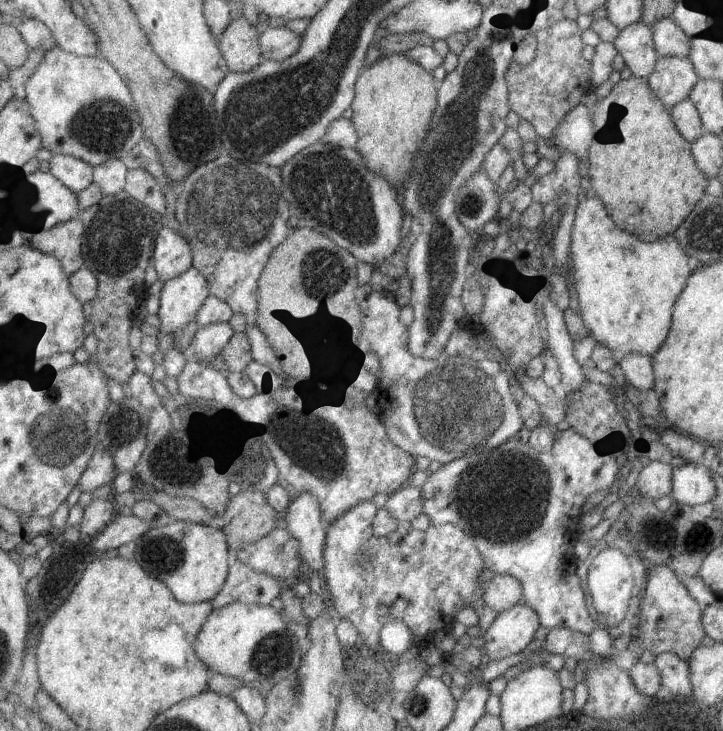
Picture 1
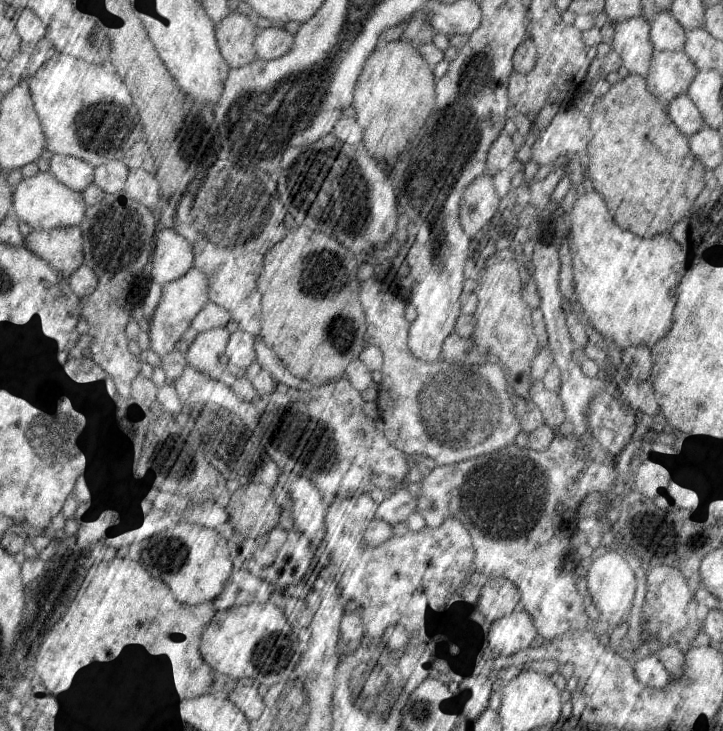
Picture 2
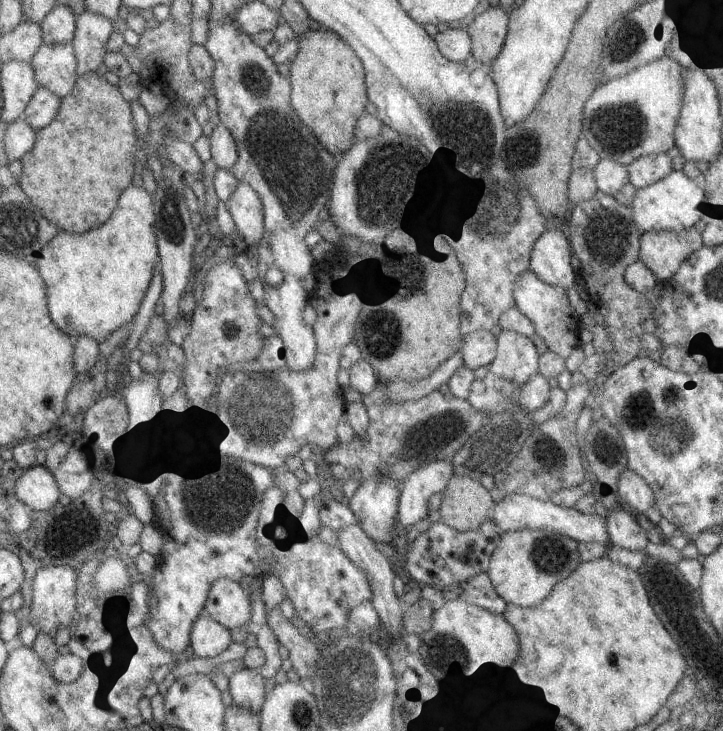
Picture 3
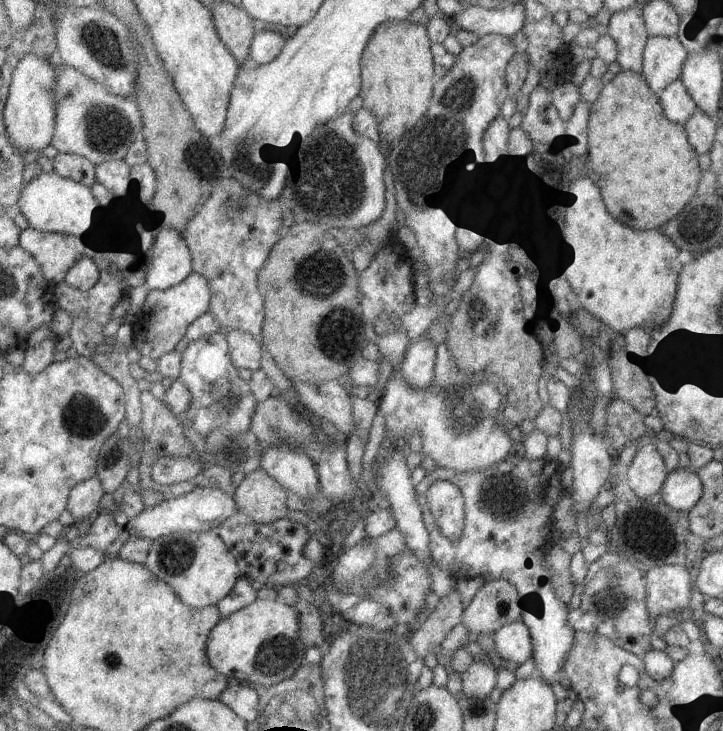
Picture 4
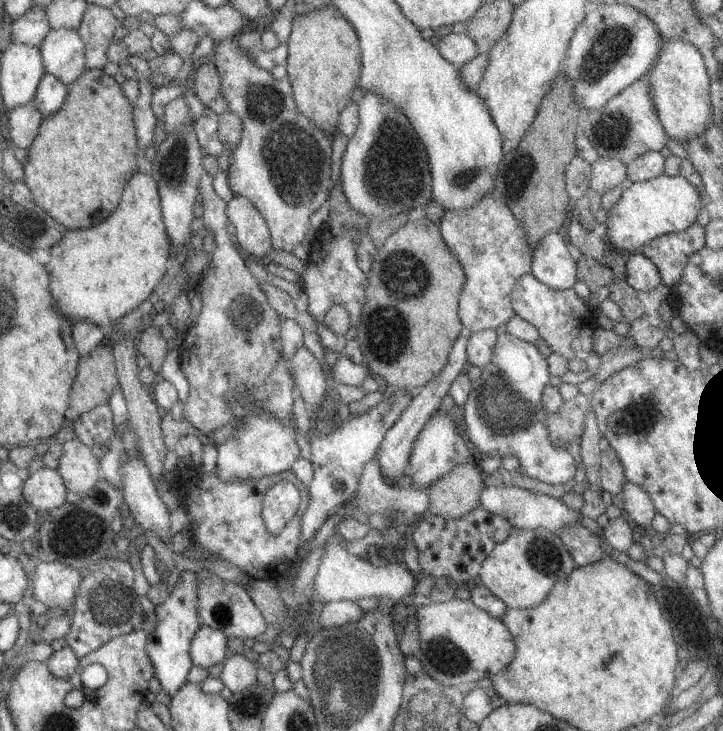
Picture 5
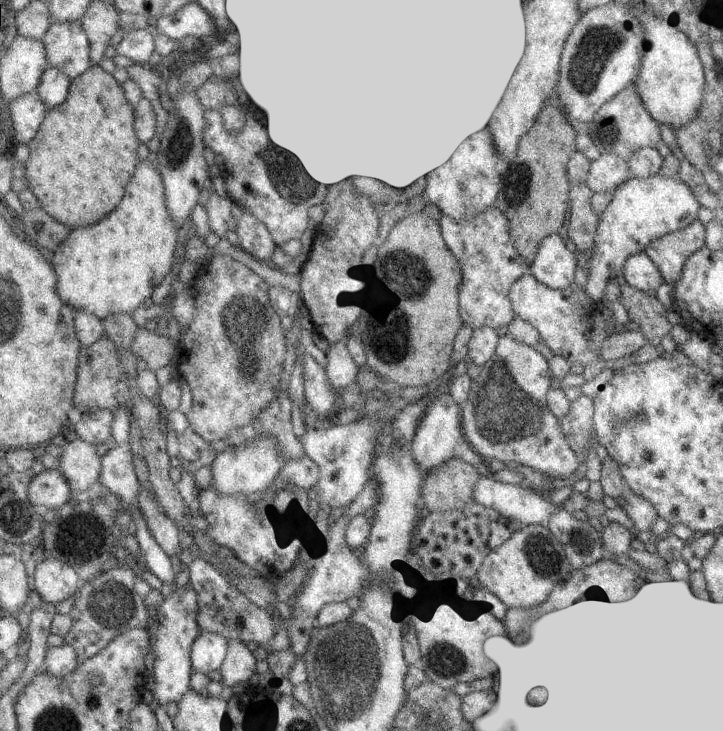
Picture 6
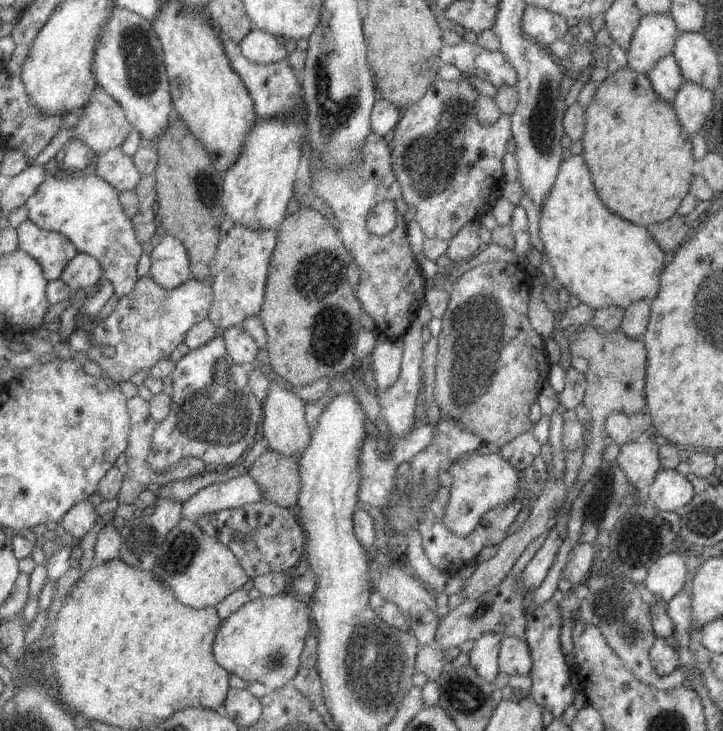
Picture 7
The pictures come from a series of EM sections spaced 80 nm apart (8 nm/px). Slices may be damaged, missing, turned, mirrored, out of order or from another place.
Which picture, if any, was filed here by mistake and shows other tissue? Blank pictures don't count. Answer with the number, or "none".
none

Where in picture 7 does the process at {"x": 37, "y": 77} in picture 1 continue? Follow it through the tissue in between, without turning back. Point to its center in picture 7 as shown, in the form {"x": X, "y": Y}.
{"x": 105, "y": 126}

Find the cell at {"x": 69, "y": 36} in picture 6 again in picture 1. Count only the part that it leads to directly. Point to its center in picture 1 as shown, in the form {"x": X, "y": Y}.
{"x": 673, "y": 79}

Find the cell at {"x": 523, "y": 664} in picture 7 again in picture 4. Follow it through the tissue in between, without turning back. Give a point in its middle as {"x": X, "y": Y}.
{"x": 512, "y": 642}

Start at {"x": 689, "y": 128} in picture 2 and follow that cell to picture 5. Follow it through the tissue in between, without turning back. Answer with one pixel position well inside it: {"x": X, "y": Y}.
{"x": 50, "y": 96}

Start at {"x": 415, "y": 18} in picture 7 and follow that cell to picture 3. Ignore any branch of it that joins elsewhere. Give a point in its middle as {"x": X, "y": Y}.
{"x": 328, "y": 91}

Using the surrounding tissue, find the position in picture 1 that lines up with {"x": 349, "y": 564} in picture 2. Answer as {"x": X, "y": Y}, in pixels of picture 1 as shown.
{"x": 349, "y": 564}

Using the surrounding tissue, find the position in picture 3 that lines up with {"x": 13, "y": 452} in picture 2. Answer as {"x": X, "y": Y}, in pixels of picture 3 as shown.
{"x": 709, "y": 452}

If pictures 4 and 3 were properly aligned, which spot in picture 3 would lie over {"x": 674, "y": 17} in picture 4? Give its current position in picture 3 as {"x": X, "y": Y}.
{"x": 48, "y": 17}

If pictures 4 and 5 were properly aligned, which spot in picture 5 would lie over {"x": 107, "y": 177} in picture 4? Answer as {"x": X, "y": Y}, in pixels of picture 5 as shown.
{"x": 615, "y": 177}

